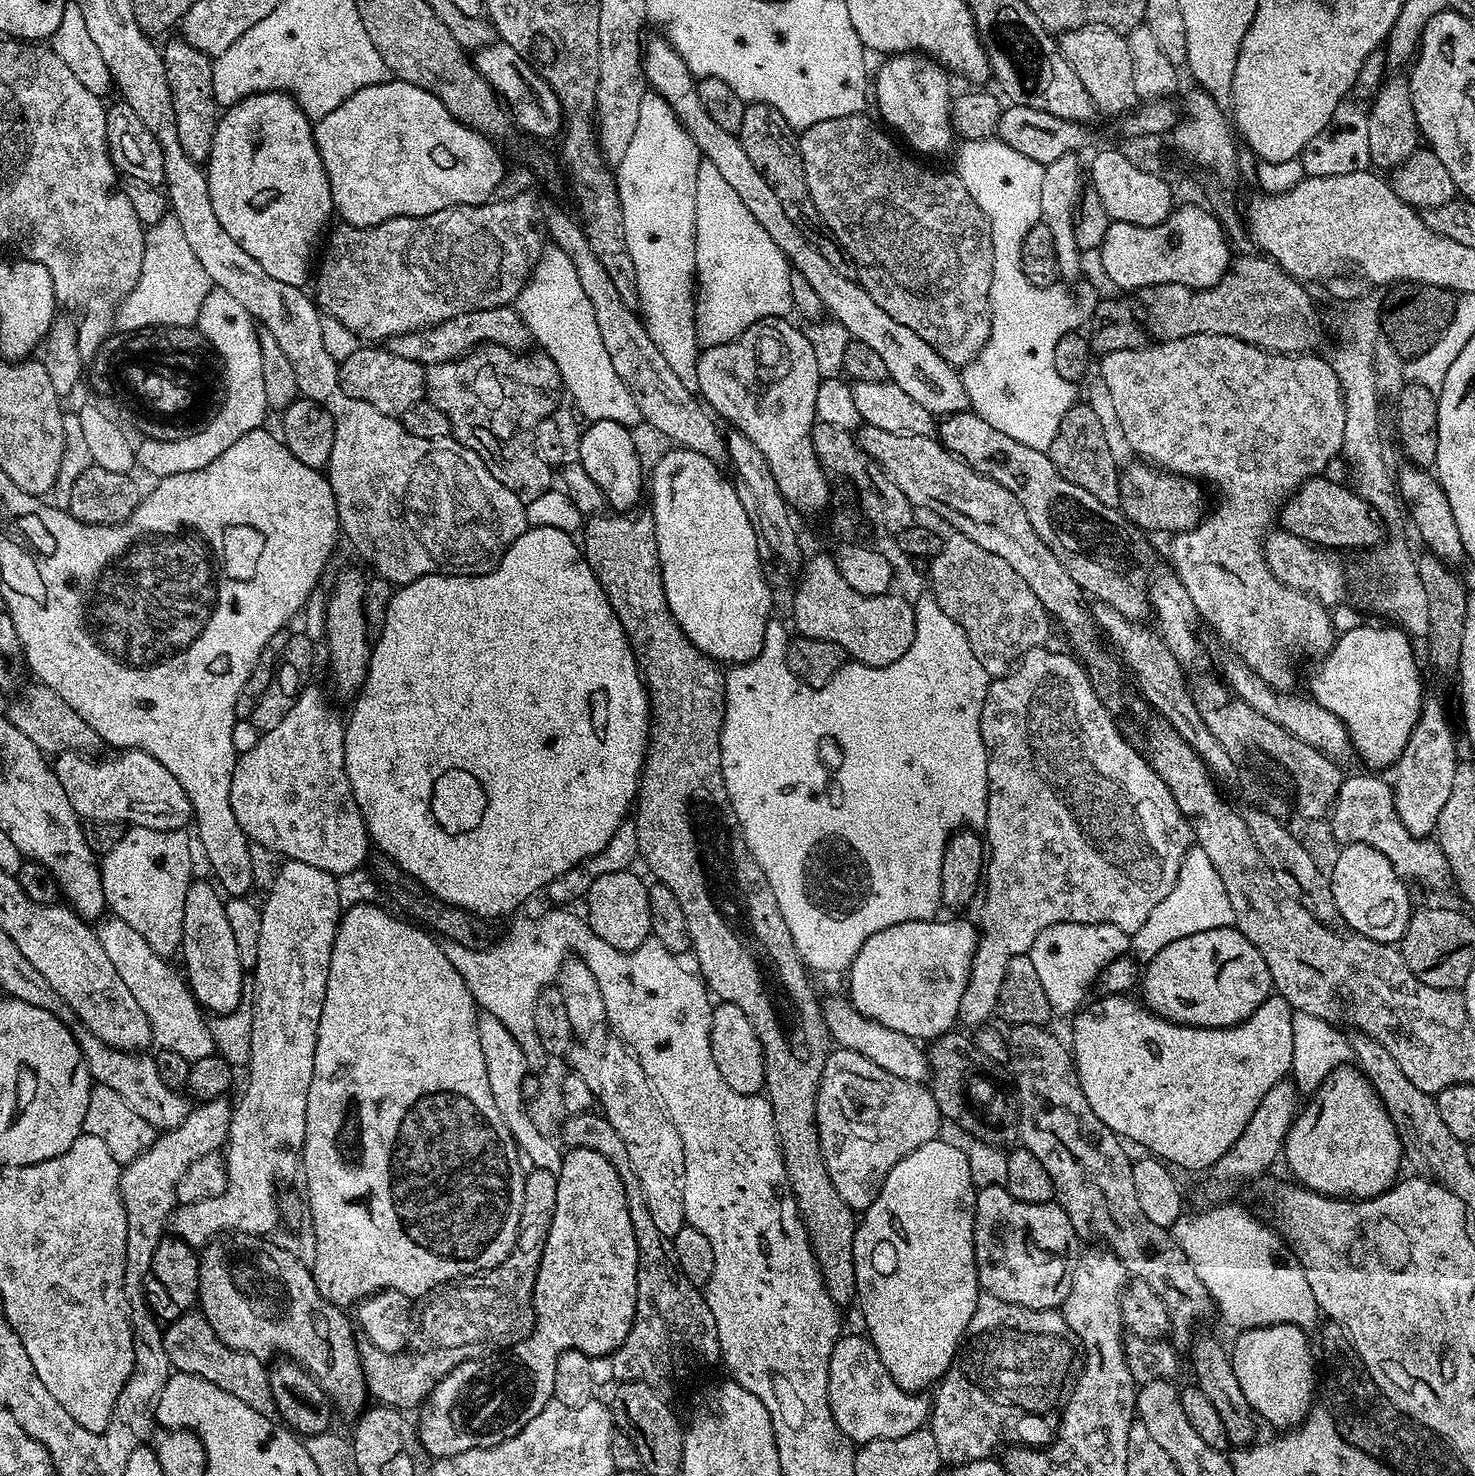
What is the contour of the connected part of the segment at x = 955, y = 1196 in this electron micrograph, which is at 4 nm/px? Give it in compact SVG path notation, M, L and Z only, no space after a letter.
M937 1138L918 1146L910 1154L906 1154L886 1174L886 1178L880 1184L880 1193L874 1198L874 1202L859 1217L854 1234L854 1266L856 1267L856 1300L860 1304L860 1312L864 1315L866 1335L872 1341L874 1350L878 1350L878 1358L882 1358L882 1366L890 1370L890 1378L902 1386L902 1390L923 1393L924 1388L931 1389L939 1380L947 1374L952 1360L960 1350L964 1338L966 1326L970 1326L970 1318L974 1318L976 1303L981 1294L980 1279L976 1276L976 1255L974 1254L974 1214L976 1213L976 1183L970 1178L970 1166L966 1162L966 1154L963 1148L950 1146L947 1139Z

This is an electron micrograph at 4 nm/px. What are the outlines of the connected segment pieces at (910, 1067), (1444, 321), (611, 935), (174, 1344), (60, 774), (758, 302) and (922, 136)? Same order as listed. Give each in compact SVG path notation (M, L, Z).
M851 999L824 1000L824 1021L828 1027L828 1034L833 1045L854 1050L862 1054L862 1058L870 1058L874 1066L882 1066L886 1074L894 1074L894 1078L902 1078L911 1084L924 1084L930 1076L930 1065L927 1051L921 1041L912 1036L902 1034L902 1030L890 1030L878 1022L869 1020L853 1006Z
M1401 283L1393 287L1388 297L1383 297L1380 306L1380 332L1388 339L1388 344L1404 356L1405 361L1415 360L1417 356L1426 354L1438 338L1450 326L1454 318L1457 297L1450 290L1442 286L1430 286L1429 284Z
M631 869L602 874L590 886L584 897L588 908L586 915L589 928L604 942L609 942L620 952L632 952L643 947L651 937L652 919L650 918L649 885Z
M188 1310L173 1322L169 1328L163 1329L164 1345L169 1365L175 1371L194 1374L216 1386L242 1398L248 1406L259 1412L268 1414L273 1411L272 1391L270 1390L269 1365L249 1352L236 1352L226 1346L214 1334L210 1322L206 1322L204 1313L199 1310Z
M126 750L119 756L118 760L102 761L90 760L94 758L80 752L64 752L55 757L56 777L76 815L88 822L101 820L137 828L171 829L181 801L170 770L145 752Z
M701 166L696 187L696 339L704 348L737 340L759 320L784 318L793 311L790 290L790 267L784 252L774 246L770 234L749 216L746 206L733 197L730 186L716 175L715 168Z
M892 54L885 60L888 61L874 72L874 104L880 107L879 119L893 133L901 132L909 149L917 148L920 152L951 149L954 133L948 96L949 73L923 54Z

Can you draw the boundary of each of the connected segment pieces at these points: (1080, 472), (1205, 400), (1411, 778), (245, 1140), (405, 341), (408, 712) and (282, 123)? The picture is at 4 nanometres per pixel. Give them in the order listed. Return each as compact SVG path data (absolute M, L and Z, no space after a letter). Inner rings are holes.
M1077 402L1062 418L1062 426L1058 426L1058 434L1054 434L1054 442L1047 450L1048 457L1054 466L1074 486L1082 486L1086 494L1094 494L1102 506L1120 508L1121 469L1110 454L1110 442L1106 442L1106 430L1102 430L1102 422L1098 422L1094 410L1087 402Z
M1200 333L1177 340L1152 342L1138 349L1114 350L1112 353L1104 354L1099 361L1101 362L1099 379L1106 386L1106 390L1110 390L1110 398L1114 401L1114 411L1118 413L1118 422L1122 422L1122 434L1128 445L1132 447L1133 453L1137 457L1155 462L1161 469L1175 472L1178 476L1190 476L1200 482L1213 480L1220 487L1220 505L1217 506L1216 513L1201 519L1195 528L1186 532L1177 532L1171 537L1170 563L1175 568L1182 585L1186 586L1186 591L1190 594L1191 601L1194 602L1199 619L1204 624L1208 623L1220 635L1221 642L1232 651L1229 653L1235 659L1241 660L1254 674L1273 686L1279 685L1280 676L1286 675L1291 670L1292 660L1304 660L1307 656L1317 656L1317 658L1327 656L1332 647L1336 645L1338 635L1332 626L1329 609L1325 605L1312 596L1302 594L1293 588L1287 588L1281 580L1274 578L1274 574L1264 560L1264 550L1261 544L1262 531L1260 532L1260 528L1267 529L1269 527L1269 525L1267 526L1268 519L1271 516L1273 519L1274 514L1279 513L1284 500L1295 492L1305 480L1311 480L1327 473L1324 471L1327 470L1328 463L1335 456L1337 459L1344 447L1346 410L1340 383L1327 359L1319 360L1318 357L1310 355L1312 354L1271 352L1259 348L1258 345L1248 344L1237 337Z
M1425 695L1420 705L1420 717L1410 734L1408 745L1394 765L1395 771L1400 771L1394 779L1396 813L1410 834L1428 838L1435 833L1438 814L1442 806L1446 806L1446 798L1450 798L1450 786L1454 786L1457 763L1456 736L1448 725L1444 706L1438 697Z
M285 859L280 868L280 877L272 884L264 904L260 908L262 918L262 938L258 942L258 958L254 975L256 975L256 1008L251 1009L252 1014L252 1041L250 1042L250 1054L252 1059L246 1065L249 1072L248 1085L244 1088L244 1097L232 1110L232 1124L228 1128L226 1141L226 1163L228 1165L228 1188L222 1196L213 1196L210 1200L199 1200L197 1204L180 1204L170 1217L170 1228L180 1239L197 1250L203 1249L209 1240L217 1234L223 1233L224 1227L235 1230L240 1234L258 1236L261 1238L272 1234L278 1224L278 1192L276 1196L276 1167L284 1168L291 1162L292 1156L299 1157L304 1150L304 1139L306 1138L306 1094L310 1090L310 1078L314 1074L314 1050L316 1049L316 1035L318 1034L318 1022L322 1018L322 1006L326 994L326 978L330 970L330 954L334 946L336 929L340 923L342 909L338 902L337 877L332 876L326 870L318 870L318 866L306 866L306 862Z
M505 306L458 314L454 318L441 321L440 324L432 325L430 330L398 333L387 338L386 346L394 354L402 354L402 358L410 358L419 364L431 366L458 358L483 343L524 346L520 344L529 343L529 340L528 328L522 322L520 313L515 307Z
M554 526L528 527L521 536L517 538L506 550L504 557L500 559L500 567L487 572L484 576L461 576L459 574L437 574L435 576L423 576L414 582L397 587L392 594L392 601L386 610L386 622L379 629L380 641L372 648L372 658L368 662L368 632L370 625L364 613L364 590L366 587L366 576L360 572L344 572L336 580L332 593L328 596L328 609L324 612L324 632L328 635L328 664L332 667L332 676L336 684L344 692L356 692L364 684L352 713L346 716L344 725L344 765L346 774L350 778L350 786L354 790L354 798L358 802L358 810L362 814L364 824L368 828L371 843L380 847L379 851L388 859L393 860L396 865L406 874L410 874L423 886L426 891L432 893L439 900L445 900L456 908L464 908L473 916L489 918L488 916L511 917L515 908L520 908L536 891L547 889L552 880L559 879L571 868L580 865L591 856L598 855L618 830L621 823L626 820L630 812L630 805L638 795L640 772L644 768L644 756L648 753L648 741L650 739L650 705L646 685L640 675L636 662L636 656L628 644L626 634L622 630L622 622L618 622L618 614L610 606L594 570L586 562L581 545L574 541L573 533L563 532Z
M259 92L223 109L216 122L214 142L206 161L210 202L214 218L222 222L222 230L226 230L226 234L230 234L230 238L234 238L234 242L238 242L238 246L242 246L242 250L246 250L246 254L270 274L270 278L290 282L295 288L304 288L307 280L309 283L318 245L329 227L328 219L334 216L330 178L316 149L313 127L313 121L288 93Z

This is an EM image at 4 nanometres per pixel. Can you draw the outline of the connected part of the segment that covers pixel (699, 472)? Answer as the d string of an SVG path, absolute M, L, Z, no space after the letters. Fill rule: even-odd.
M689 448L671 449L650 472L650 515L656 522L660 541L660 573L670 610L678 617L682 630L700 652L717 662L746 662L762 650L768 616L772 612L772 592L760 565L761 541L757 525L736 493L736 485L723 476L710 458Z

